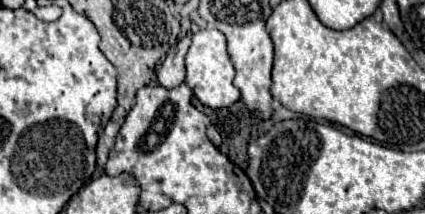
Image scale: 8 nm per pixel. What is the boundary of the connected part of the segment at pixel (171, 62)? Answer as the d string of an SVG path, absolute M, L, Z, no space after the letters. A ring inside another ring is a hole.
M187 34L173 50L167 52L167 58L161 66L161 70L157 72L157 84L171 90L171 88L177 88L179 84L185 82L185 62L183 62L183 56L189 48L189 42L191 42L191 34Z

